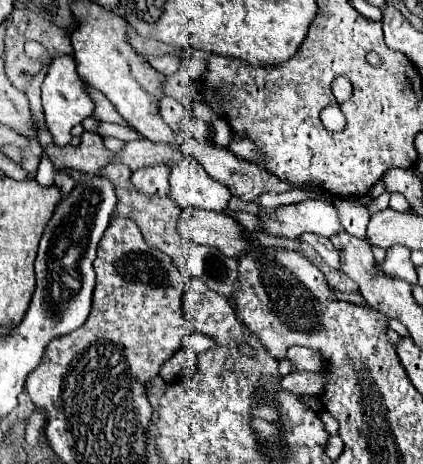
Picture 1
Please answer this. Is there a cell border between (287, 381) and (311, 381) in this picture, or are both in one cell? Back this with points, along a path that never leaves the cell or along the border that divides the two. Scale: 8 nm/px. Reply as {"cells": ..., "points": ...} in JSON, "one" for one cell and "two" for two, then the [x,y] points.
{"cells":"one","points":[[299,378]]}

